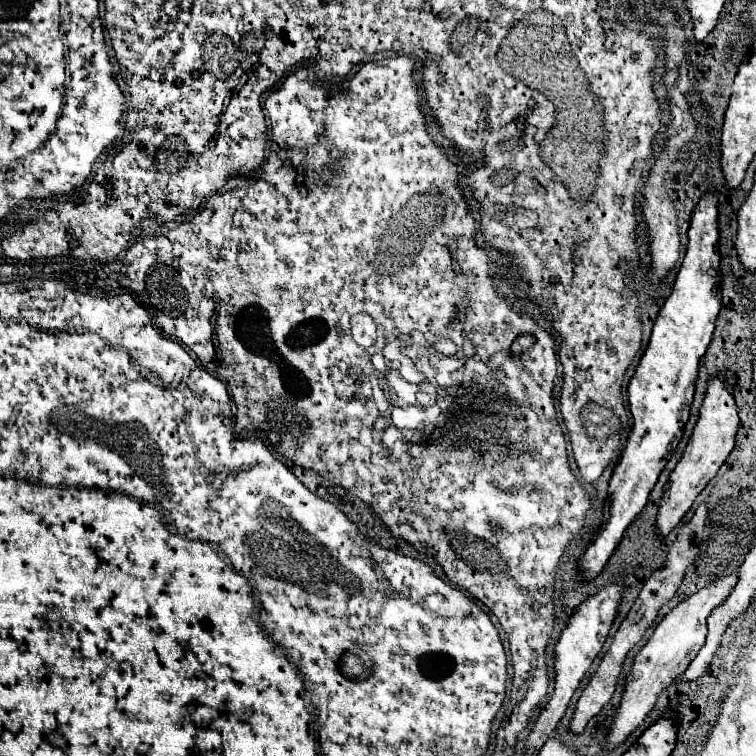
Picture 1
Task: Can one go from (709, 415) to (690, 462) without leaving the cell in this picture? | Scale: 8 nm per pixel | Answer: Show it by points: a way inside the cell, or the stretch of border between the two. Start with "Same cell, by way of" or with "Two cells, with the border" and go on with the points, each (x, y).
Same cell, by way of (702, 439)

